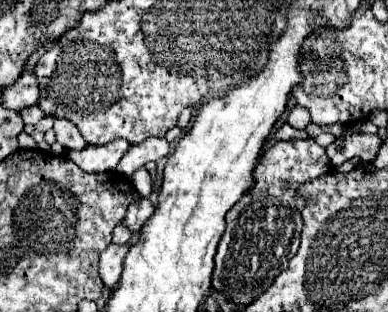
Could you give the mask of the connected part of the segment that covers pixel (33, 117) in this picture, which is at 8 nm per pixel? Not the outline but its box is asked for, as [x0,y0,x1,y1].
[20,106,46,124]

